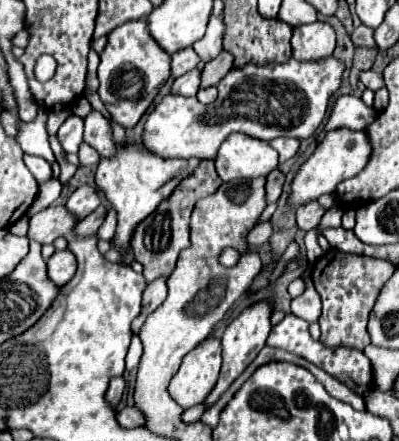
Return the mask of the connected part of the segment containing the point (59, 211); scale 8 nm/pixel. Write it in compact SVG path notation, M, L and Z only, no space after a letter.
M49 206L29 220L27 238L39 244L51 244L59 236L71 236L75 222L75 216L71 216L65 206Z

